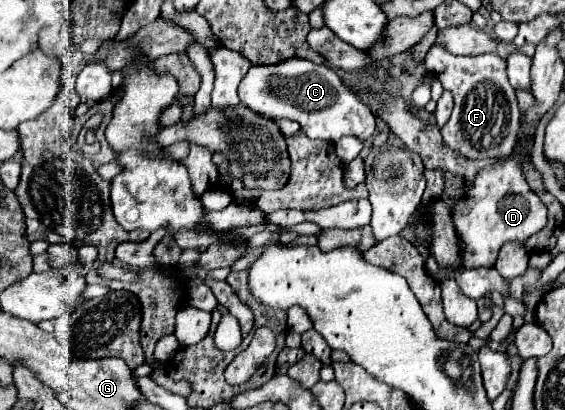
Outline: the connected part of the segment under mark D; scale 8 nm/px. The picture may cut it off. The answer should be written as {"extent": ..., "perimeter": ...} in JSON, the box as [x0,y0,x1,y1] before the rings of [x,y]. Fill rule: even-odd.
{"extent":[454,156,548,266],"perimeter":[[[512,156],[496,166],[484,168],[478,172],[472,188],[464,196],[462,202],[458,202],[454,214],[454,226],[456,232],[466,242],[466,254],[464,254],[464,266],[494,266],[498,250],[504,242],[524,242],[528,236],[536,234],[546,226],[548,210],[540,202],[540,198],[528,188],[520,162]]]}

